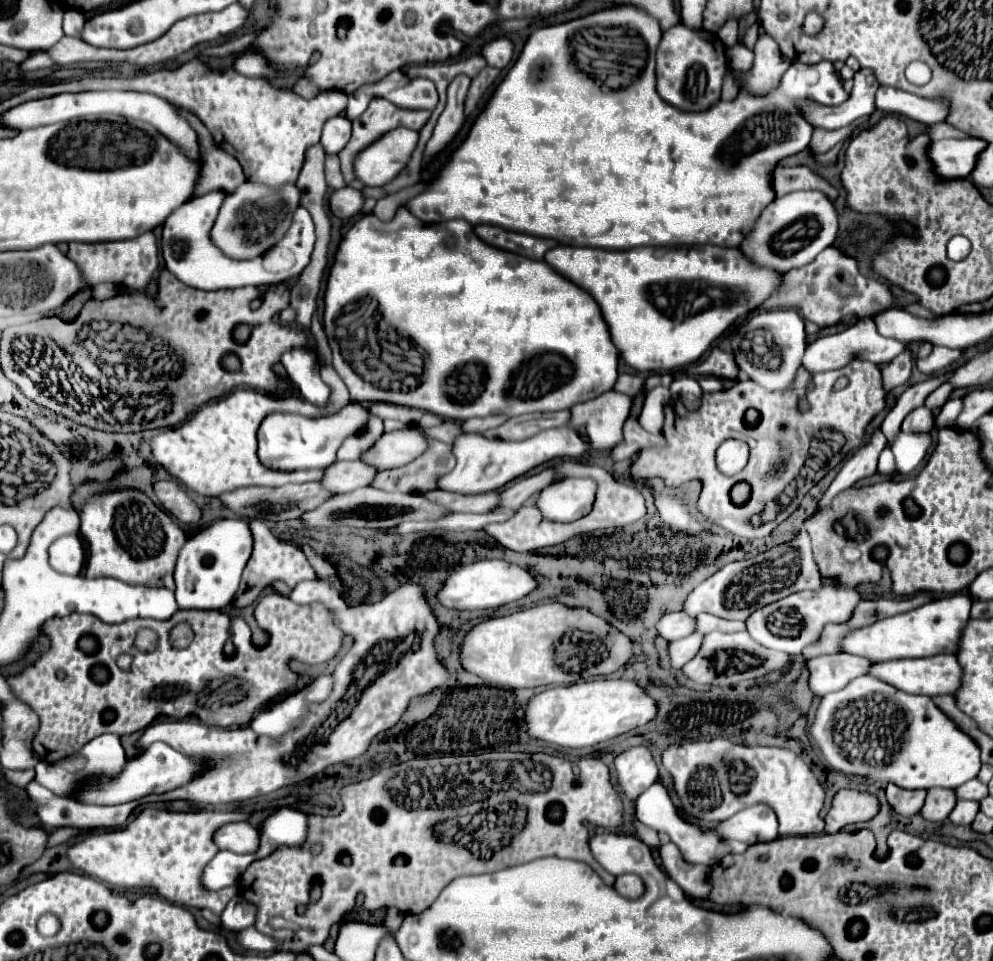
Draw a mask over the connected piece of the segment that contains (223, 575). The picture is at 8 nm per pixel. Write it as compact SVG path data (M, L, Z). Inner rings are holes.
M221 519L189 537L179 551L175 567L175 599L179 607L205 611L227 607L239 587L243 567L251 557L251 541L245 519Z

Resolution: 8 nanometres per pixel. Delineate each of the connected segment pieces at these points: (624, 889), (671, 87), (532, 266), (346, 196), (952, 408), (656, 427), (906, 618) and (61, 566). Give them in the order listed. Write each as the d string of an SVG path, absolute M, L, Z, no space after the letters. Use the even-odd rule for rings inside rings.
M619 875L613 887L621 897L627 899L639 899L645 893L645 883L639 875Z
M683 23L667 29L657 49L657 93L669 105L697 113L711 109L721 99L721 85L727 73L725 45L715 33L689 29Z
M399 207L395 219L387 221L387 223L379 221L375 215L361 217L347 231L347 235L341 239L341 243L337 247L335 263L331 265L329 277L327 277L323 303L325 303L323 327L325 327L325 333L327 333L329 345L333 349L333 367L339 373L339 377L345 381L345 385L351 393L351 399L355 403L385 401L385 403L395 403L395 405L429 405L429 407L415 407L415 409L423 409L423 411L435 413L443 419L461 423L461 421L467 421L471 417L487 417L487 415L517 417L517 415L533 413L533 411L545 413L545 411L569 409L575 403L589 401L589 399L593 399L593 397L597 397L605 391L611 391L615 381L617 381L617 361L619 361L617 349L615 349L615 345L611 345L611 337L609 337L607 325L601 317L601 311L599 311L597 303L585 291L581 291L577 285L573 285L571 281L567 281L565 277L555 273L549 265L545 265L545 261L533 261L533 259L527 259L527 257L517 257L515 253L505 253L501 249L493 249L491 245L485 245L473 233L473 227L467 221L461 221L461 219L425 225L423 221L413 217L405 207ZM381 315L383 315L385 323L389 323L401 337L395 331L393 331L393 337L391 337L391 333L389 333L391 329L389 329L389 325L383 323ZM411 341L415 345L419 345L423 349L423 353L427 355L425 363L423 363L421 349L417 349ZM335 347L339 347L339 353L341 353L343 361L335 361ZM365 381L373 383L373 387L379 387L379 389L367 389Z
M343 187L331 193L329 197L329 209L335 217L345 219L345 217L353 217L359 213L361 205L359 205L359 191L353 187Z
M949 399L945 405L943 405L943 409L941 409L941 413L937 415L937 427L945 427L945 421L951 421L951 419L955 419L957 415L959 415L959 411L961 411L961 399Z
M653 387L645 395L643 411L641 411L641 427L649 433L659 433L663 425L663 405L669 403L671 395L667 387Z
M949 595L949 597L935 599L913 611L899 613L847 633L841 639L841 651L849 655L865 657L869 661L921 658L941 653L956 654L959 633L969 619L969 607L971 607L971 597L967 595Z
M65 535L49 547L49 565L63 575L79 575L83 561L85 551L79 535Z

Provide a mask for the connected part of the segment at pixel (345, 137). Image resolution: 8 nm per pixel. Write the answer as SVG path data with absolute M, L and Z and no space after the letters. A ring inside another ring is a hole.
M337 115L323 125L321 145L325 153L339 153L351 137L351 121L345 115Z

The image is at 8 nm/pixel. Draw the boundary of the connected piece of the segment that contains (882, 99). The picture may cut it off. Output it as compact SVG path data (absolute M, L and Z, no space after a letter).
M879 87L875 95L875 109L885 113L895 113L909 117L919 123L939 123L945 119L945 107L935 101L925 101L913 93L895 89L895 87Z

